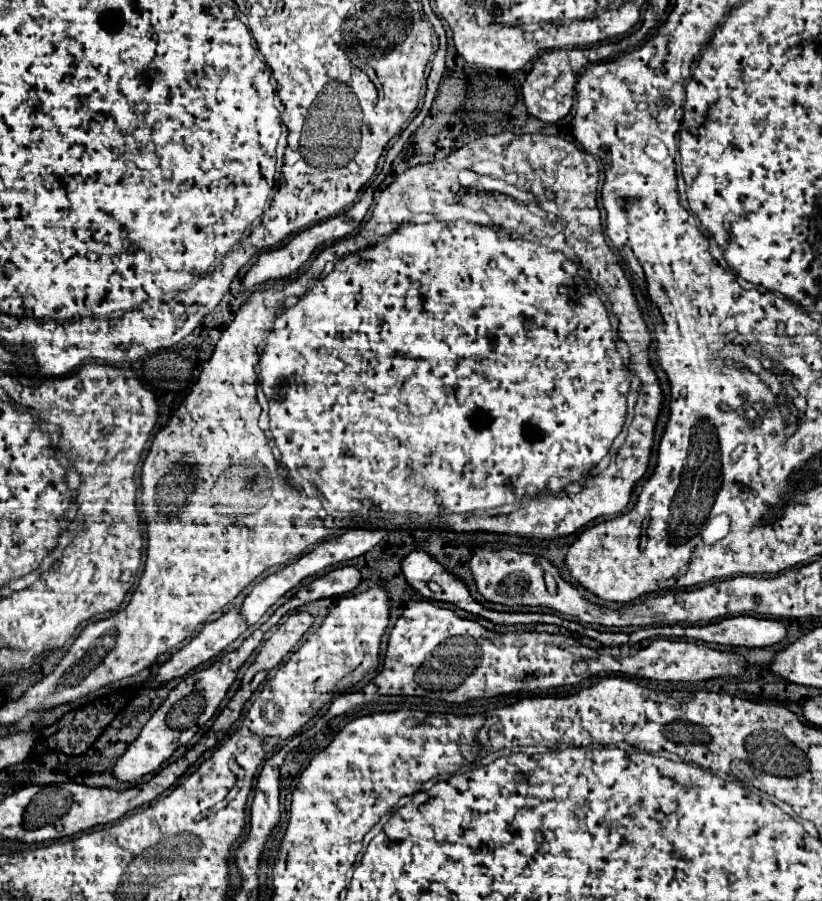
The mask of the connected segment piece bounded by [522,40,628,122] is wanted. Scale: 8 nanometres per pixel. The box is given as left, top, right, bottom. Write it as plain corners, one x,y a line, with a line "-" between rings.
624,40
624,44
614,44
610,48
610,44
606,46
594,46
594,48
582,48
582,50
554,50
554,52
544,52
532,66
530,74
526,76
524,84
522,84
522,100
528,108
528,112
542,120
542,122
558,122
564,116
568,116
568,112
572,110
574,104
574,86
576,80
580,78
580,74
584,72
584,68
588,64
600,62
604,58
610,58
610,54
618,54
622,52
620,46
628,46
628,40

